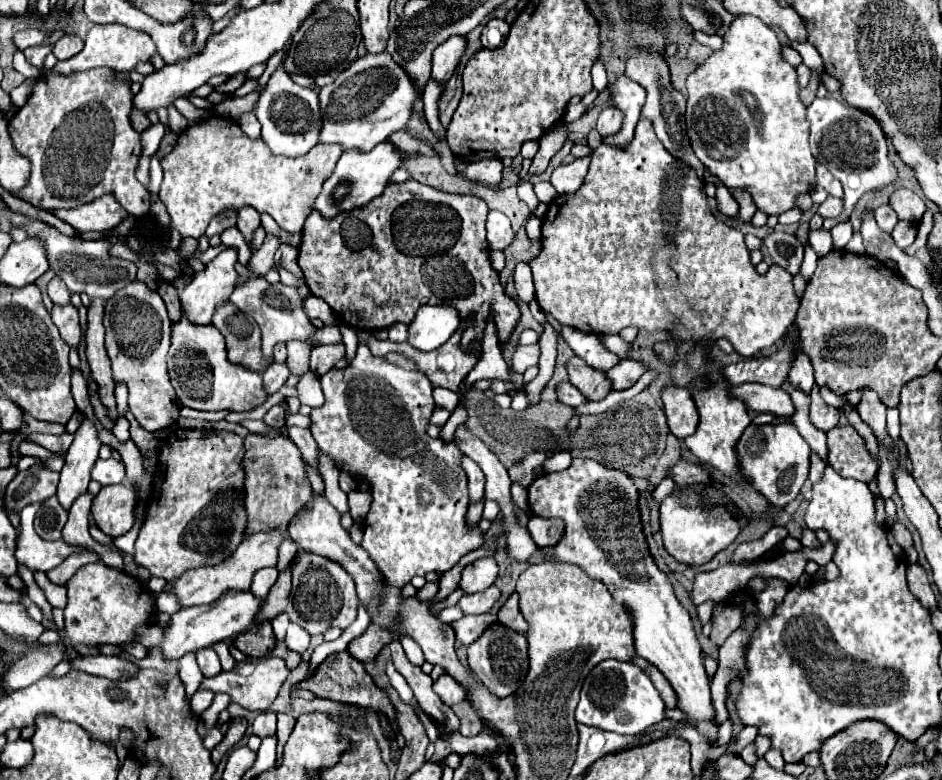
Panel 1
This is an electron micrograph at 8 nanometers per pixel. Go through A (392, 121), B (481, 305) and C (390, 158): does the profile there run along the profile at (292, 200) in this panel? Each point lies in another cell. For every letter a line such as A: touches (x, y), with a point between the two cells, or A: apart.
A: touches (332, 143)
B: touches (304, 223)
C: touches (325, 179)

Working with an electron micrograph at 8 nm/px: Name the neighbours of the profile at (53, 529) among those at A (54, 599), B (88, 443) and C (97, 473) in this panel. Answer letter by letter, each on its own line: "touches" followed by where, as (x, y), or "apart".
A: apart
B: touches (60, 504)
C: apart

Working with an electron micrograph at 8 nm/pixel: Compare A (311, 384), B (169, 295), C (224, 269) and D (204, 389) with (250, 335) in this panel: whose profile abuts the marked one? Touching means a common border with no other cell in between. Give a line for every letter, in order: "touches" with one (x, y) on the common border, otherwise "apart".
A: apart
B: apart
C: touches (215, 307)
D: touches (227, 353)

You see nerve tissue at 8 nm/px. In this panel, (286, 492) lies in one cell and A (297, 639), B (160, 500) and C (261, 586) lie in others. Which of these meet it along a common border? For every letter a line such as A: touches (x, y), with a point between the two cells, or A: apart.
A: apart
B: touches (243, 488)
C: apart

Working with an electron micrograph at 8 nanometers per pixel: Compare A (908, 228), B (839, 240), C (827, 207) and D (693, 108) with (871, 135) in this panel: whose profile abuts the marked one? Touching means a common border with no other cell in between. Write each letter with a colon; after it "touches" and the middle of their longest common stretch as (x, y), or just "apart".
A: apart
B: touches (837, 223)
C: touches (838, 214)
D: touches (809, 134)

